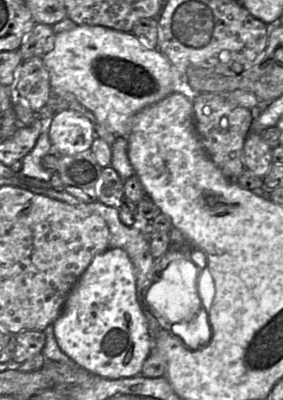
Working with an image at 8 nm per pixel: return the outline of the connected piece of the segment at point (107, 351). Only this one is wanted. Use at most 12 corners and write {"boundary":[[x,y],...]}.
{"boundary":[[93,256],[52,324],[106,379],[139,376],[153,346],[133,265]]}

